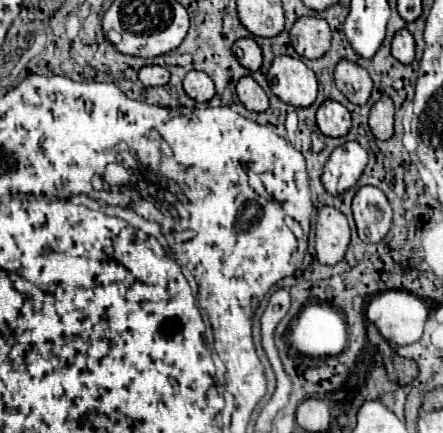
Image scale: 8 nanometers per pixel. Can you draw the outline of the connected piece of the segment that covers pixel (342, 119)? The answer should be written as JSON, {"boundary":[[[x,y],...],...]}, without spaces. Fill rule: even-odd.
{"boundary":[[[323,101],[317,109],[317,127],[327,137],[343,137],[351,127],[351,113],[337,101]]]}

